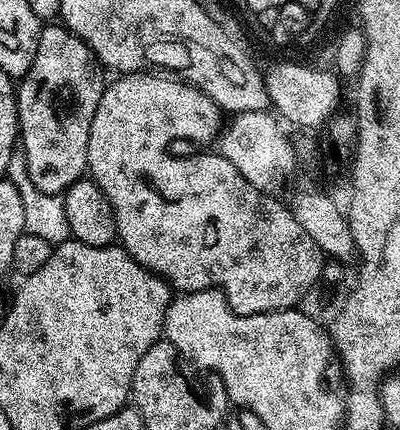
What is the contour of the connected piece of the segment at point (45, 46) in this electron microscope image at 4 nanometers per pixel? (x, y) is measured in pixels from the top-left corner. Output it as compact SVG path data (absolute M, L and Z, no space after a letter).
M48 23L41 28L34 63L16 89L18 137L22 142L24 161L28 164L28 174L38 191L62 195L88 173L90 123L94 123L98 99L102 99L104 94L104 76L105 70L92 54L92 48L82 39L78 39L78 35L74 35L60 23Z

